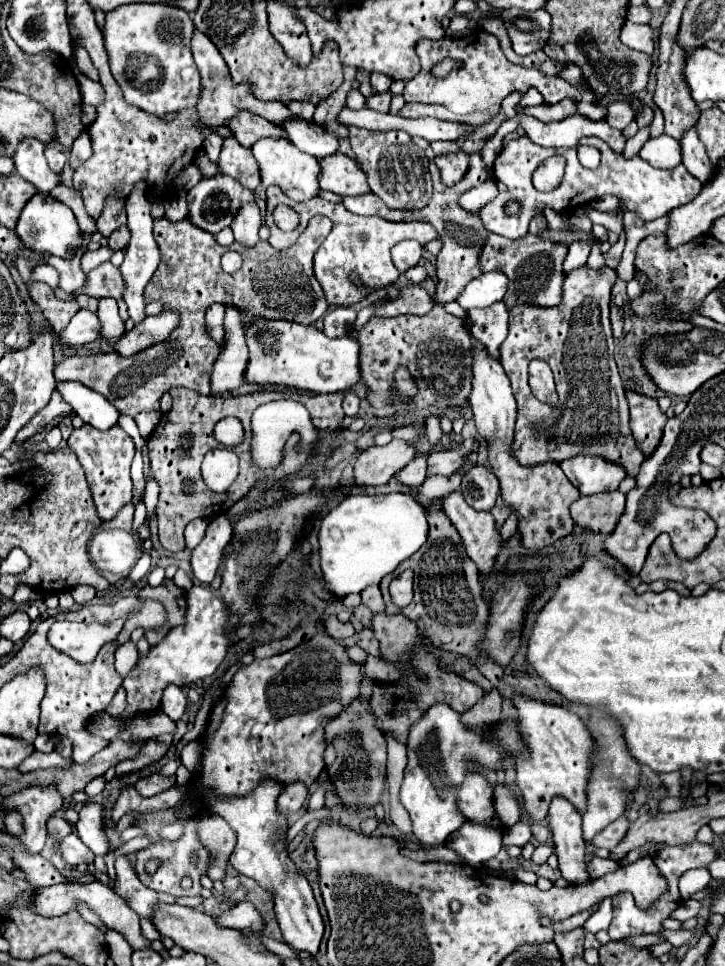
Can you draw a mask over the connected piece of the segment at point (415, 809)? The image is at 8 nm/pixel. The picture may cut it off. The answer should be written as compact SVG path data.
M434 704L424 718L412 726L408 738L408 766L400 790L400 802L410 814L414 836L426 846L444 844L446 838L464 822L464 816L460 816L460 810L456 808L456 784L460 784L466 772L470 772L466 764L480 762L496 768L506 754L514 756L520 752L522 740L514 724L500 724L492 732L492 742L488 742L480 734L466 730L458 712L452 712L446 704Z

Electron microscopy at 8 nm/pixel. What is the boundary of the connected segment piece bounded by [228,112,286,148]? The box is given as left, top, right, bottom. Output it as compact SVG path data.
M240 112L240 116L236 116L236 120L228 124L228 128L234 132L234 136L244 148L252 148L260 138L266 138L266 136L286 138L286 132L282 128L268 124L268 120L260 116L252 116L250 112Z

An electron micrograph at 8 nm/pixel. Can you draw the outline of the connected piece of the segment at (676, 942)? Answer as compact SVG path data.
M664 930L660 932L660 936L672 946L682 946L688 942L688 938L692 938L692 930Z

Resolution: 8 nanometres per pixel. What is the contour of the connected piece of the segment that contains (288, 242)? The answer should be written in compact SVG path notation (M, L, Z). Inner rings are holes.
M268 188L266 190L266 218L264 218L264 224L270 228L270 238L268 238L268 244L274 246L276 250L284 250L284 248L290 248L298 236L306 230L310 218L322 214L326 218L332 220L332 234L328 234L328 238L322 242L320 250L316 252L316 258L314 258L314 272L316 272L316 278L318 282L322 284L324 288L324 294L326 294L326 300L332 304L332 306L352 306L356 304L358 300L362 300L366 294L364 290L360 290L358 286L354 286L350 280L348 280L348 274L350 272L356 272L360 274L360 280L366 288L382 288L382 286L388 286L388 284L394 284L398 280L398 268L392 264L392 258L390 258L390 248L394 244L398 244L400 240L404 238L412 238L412 240L418 240L420 244L428 244L430 240L436 240L438 238L438 232L428 224L428 222L408 222L408 224L392 224L388 220L382 220L378 216L356 216L352 212L348 212L344 206L338 206L338 204L330 204L322 198L316 198L316 200L308 200L308 202L292 202L288 196L284 196L284 192L280 192L278 188ZM276 204L288 204L292 206L298 214L300 214L300 226L286 234L282 232L280 228L276 228L276 224L272 222L272 208Z

